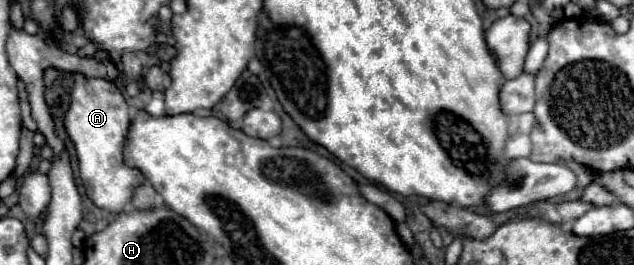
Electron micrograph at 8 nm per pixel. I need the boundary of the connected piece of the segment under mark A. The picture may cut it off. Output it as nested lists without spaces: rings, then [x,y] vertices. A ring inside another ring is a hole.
[[[81,74],[73,78],[71,104],[65,114],[65,130],[75,146],[80,178],[89,200],[95,206],[113,212],[123,212],[133,198],[135,188],[145,180],[141,170],[127,166],[123,158],[129,124],[127,102],[115,84],[103,78],[83,78]]]

